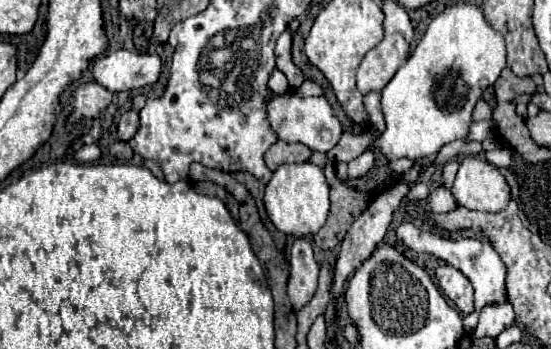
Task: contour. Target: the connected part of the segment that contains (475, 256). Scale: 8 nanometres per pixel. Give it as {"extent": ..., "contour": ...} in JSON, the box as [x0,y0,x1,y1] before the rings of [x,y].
{"extent":[397,222,505,332],"contour":[[[403,222],[397,228],[397,238],[409,246],[415,252],[423,252],[423,254],[431,254],[439,260],[443,260],[449,266],[455,266],[457,270],[461,270],[469,282],[475,288],[475,312],[463,317],[463,325],[466,332],[473,332],[478,324],[479,310],[487,304],[493,302],[505,302],[505,264],[501,262],[499,254],[495,252],[495,248],[491,246],[491,242],[487,240],[477,240],[477,238],[461,238],[461,240],[451,240],[451,238],[443,238],[435,232],[427,232],[417,228],[413,222]]]}

